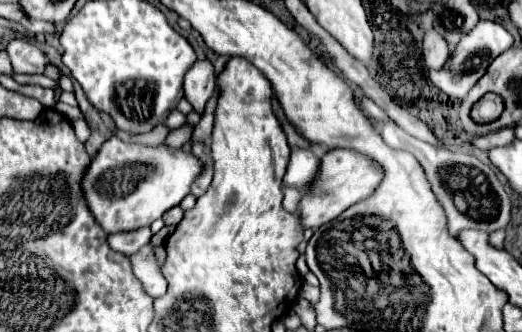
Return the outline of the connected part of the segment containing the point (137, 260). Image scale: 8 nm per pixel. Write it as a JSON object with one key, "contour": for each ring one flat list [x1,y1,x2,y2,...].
{"contour":[[145,246,141,248,137,254,131,256,131,264,133,264,133,272,135,276,143,282,145,292,151,298,159,298,167,292,167,282,161,274,161,270,155,264,155,256,153,256,153,246]]}

